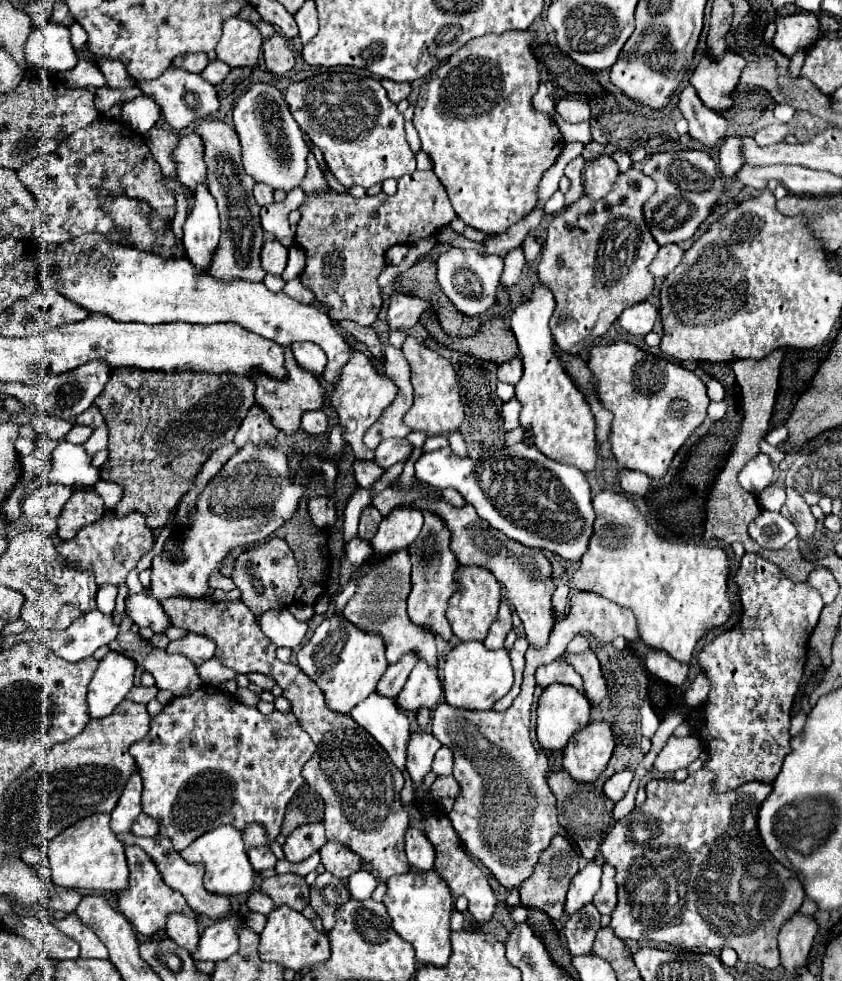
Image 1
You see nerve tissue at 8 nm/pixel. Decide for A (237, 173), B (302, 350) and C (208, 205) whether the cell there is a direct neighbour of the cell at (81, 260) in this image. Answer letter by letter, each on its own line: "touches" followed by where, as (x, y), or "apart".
A: touches (232, 278)
B: touches (319, 346)
C: touches (195, 265)

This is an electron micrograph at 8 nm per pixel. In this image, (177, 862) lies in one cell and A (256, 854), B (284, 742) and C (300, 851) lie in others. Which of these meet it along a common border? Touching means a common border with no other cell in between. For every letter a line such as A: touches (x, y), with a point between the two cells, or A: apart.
A: apart
B: touches (169, 841)
C: apart

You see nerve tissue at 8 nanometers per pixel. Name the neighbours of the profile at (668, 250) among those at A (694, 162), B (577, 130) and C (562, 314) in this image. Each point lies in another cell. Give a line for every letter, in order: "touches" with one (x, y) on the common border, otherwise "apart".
A: touches (669, 243)
B: apart
C: touches (650, 263)

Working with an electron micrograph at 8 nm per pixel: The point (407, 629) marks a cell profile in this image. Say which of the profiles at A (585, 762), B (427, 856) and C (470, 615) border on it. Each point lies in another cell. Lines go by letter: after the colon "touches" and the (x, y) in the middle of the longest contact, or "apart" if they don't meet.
A: apart
B: apart
C: apart

